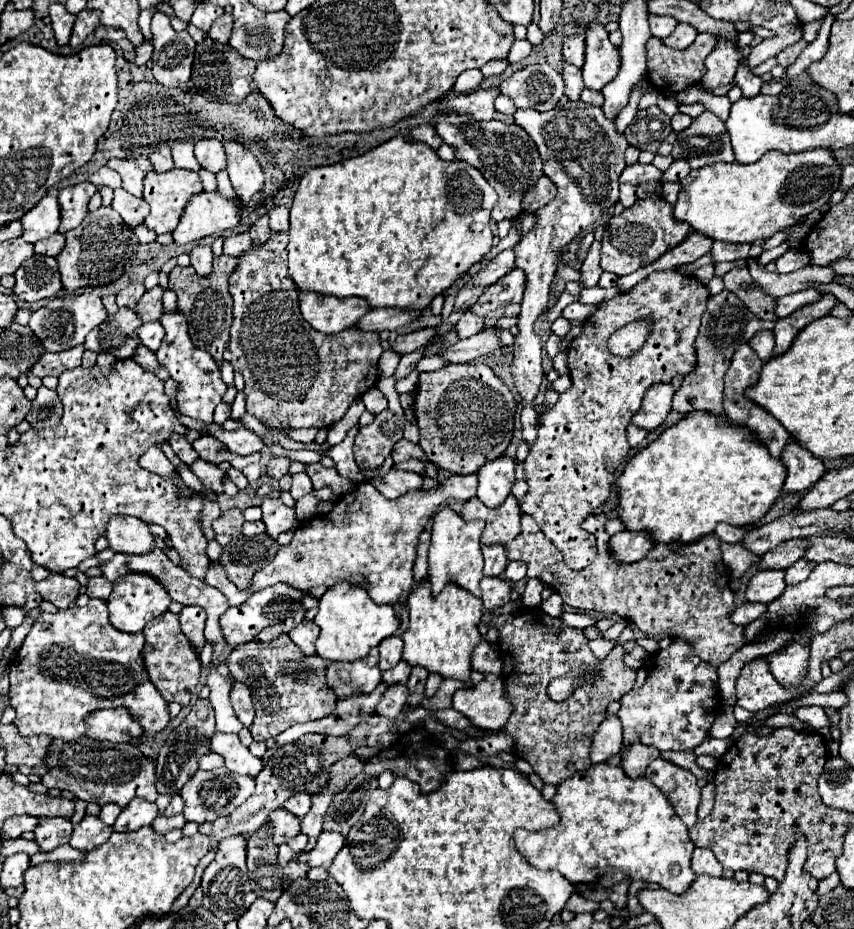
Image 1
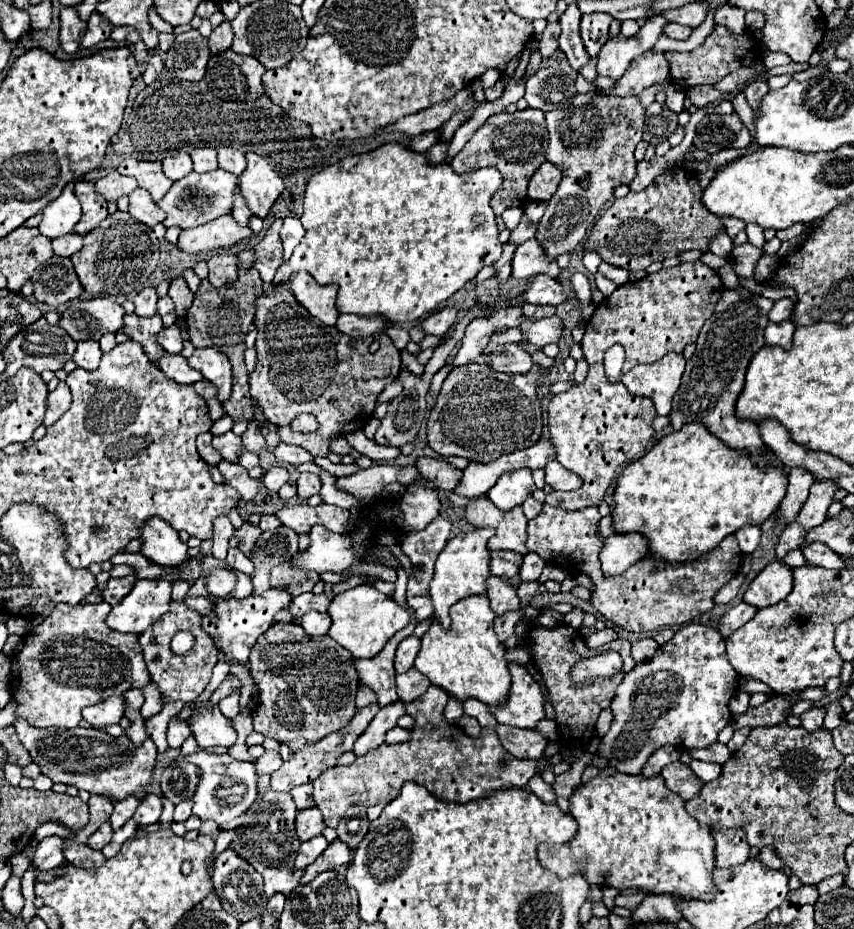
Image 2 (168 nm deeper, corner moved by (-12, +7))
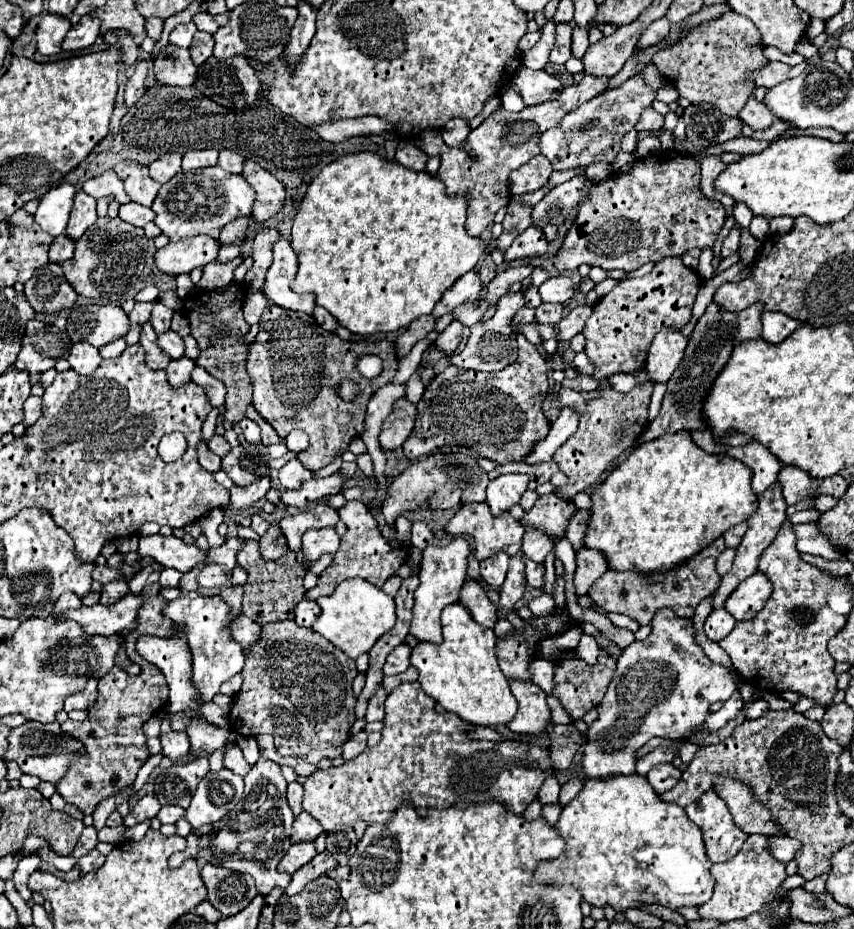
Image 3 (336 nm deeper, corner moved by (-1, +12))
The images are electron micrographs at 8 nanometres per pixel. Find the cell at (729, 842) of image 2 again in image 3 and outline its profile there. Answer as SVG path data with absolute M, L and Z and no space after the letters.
M713 790L701 794L685 808L685 812L689 820L701 828L711 862L725 862L733 858L747 840L747 834L733 824L729 808L715 796Z

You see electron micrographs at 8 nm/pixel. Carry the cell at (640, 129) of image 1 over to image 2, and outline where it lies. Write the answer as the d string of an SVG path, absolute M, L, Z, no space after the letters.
M652 103L646 109L646 123L644 123L644 141L650 145L662 143L674 129L678 127L678 113L668 109L666 103Z

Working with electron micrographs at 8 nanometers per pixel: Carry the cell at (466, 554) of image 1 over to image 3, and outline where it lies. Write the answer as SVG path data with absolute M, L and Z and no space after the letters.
M455 538L449 546L427 546L423 550L423 560L421 560L421 570L419 570L419 588L415 590L415 604L413 604L413 622L409 628L409 634L417 638L419 642L433 642L441 644L441 624L439 616L441 610L453 602L457 602L459 590L465 584L467 576L467 556L471 554L469 544L465 538Z

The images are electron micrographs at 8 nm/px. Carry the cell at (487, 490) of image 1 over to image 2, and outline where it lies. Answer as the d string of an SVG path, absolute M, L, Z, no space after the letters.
M516 469L514 473L504 473L488 491L488 497L498 509L510 511L516 505L522 505L532 495L534 489L536 485L532 479L532 471Z

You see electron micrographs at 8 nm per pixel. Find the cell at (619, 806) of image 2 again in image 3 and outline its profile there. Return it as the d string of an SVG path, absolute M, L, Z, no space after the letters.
M617 774L587 780L583 790L563 808L555 830L567 842L567 856L541 862L535 870L535 882L549 886L571 884L591 906L611 906L615 912L623 912L645 904L661 904L669 910L679 910L683 906L701 906L713 894L715 880L709 872L711 860L705 854L701 830L687 820L681 806L659 800L645 776Z

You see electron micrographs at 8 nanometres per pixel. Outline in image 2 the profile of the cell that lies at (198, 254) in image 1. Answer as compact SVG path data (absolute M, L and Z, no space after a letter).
M224 251L224 253L218 253L214 255L212 259L208 259L208 281L214 285L214 287L222 287L222 285L228 285L232 281L236 281L236 255L232 251Z

